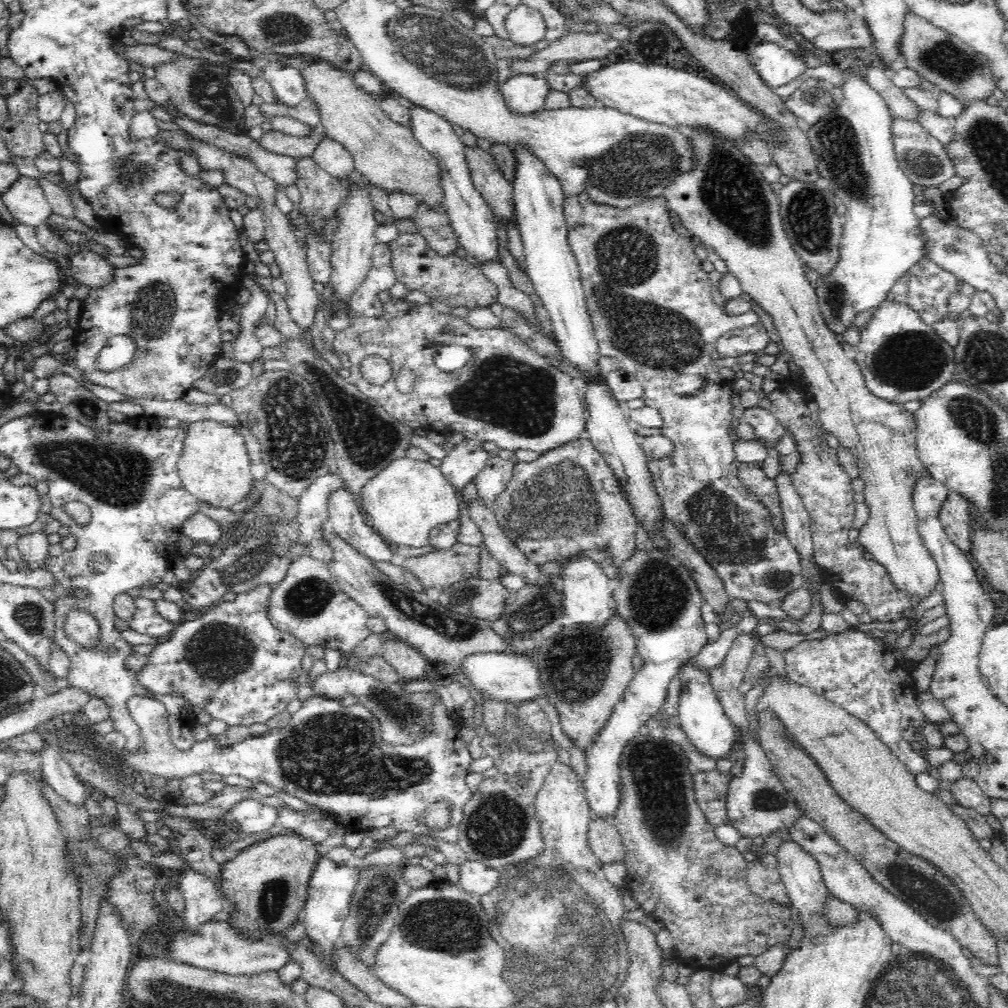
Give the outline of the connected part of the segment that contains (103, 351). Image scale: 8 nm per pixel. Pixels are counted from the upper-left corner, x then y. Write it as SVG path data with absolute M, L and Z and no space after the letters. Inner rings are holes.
M126 335L110 337L97 354L97 370L105 374L118 373L132 362L138 352L138 345Z

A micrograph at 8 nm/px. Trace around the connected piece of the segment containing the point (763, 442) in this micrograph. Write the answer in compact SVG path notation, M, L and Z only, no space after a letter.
M746 409L741 419L754 430L752 441L760 447L776 448L778 442L786 436L787 429L769 413L762 413L757 409Z

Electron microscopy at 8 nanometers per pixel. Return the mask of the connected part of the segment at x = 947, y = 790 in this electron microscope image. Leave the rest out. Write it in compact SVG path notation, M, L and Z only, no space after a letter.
M939 777L937 790L941 790L944 797L964 808L973 808L983 815L991 812L992 798L986 796L972 778L962 777L956 782L946 782Z

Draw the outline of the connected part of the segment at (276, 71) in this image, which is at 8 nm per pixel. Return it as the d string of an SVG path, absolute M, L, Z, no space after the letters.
M268 61L263 66L262 76L272 85L280 102L288 107L296 106L308 98L302 71L292 68L290 64Z

